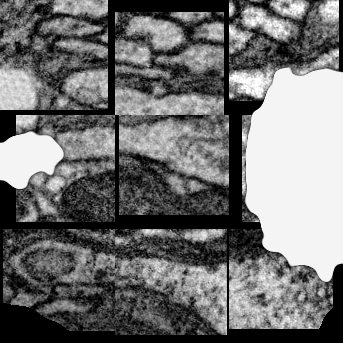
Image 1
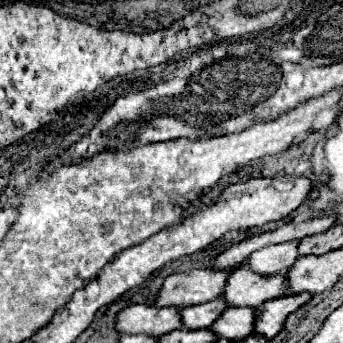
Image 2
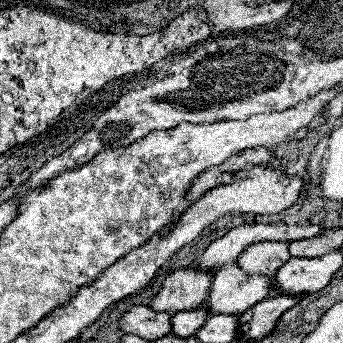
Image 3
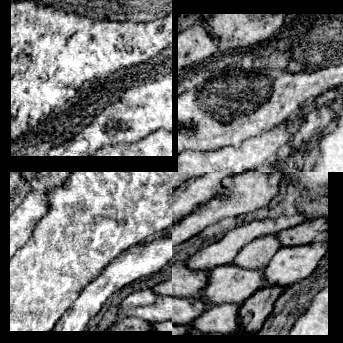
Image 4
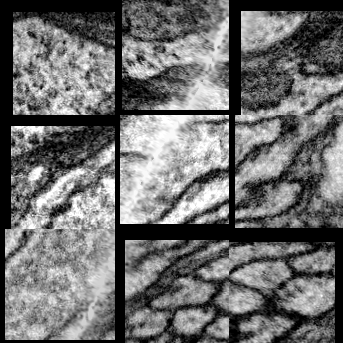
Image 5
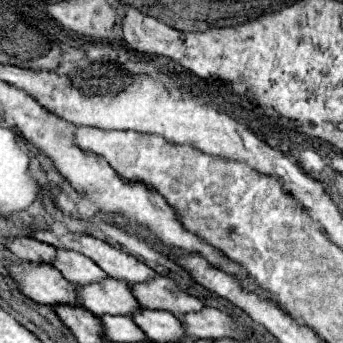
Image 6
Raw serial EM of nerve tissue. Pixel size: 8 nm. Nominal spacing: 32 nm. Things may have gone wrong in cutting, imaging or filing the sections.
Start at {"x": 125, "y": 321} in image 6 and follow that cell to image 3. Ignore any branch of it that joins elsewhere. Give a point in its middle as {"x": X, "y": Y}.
{"x": 217, "y": 331}

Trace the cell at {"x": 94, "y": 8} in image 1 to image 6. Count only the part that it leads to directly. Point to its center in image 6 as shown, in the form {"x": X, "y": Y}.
{"x": 43, "y": 285}

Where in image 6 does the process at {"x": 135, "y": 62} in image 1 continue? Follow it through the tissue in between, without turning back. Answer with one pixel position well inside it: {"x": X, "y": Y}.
{"x": 73, "y": 267}

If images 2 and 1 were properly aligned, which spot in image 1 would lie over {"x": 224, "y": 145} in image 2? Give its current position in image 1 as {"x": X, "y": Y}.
{"x": 136, "y": 148}

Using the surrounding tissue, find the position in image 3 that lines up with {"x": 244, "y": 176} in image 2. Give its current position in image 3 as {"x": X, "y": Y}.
{"x": 249, "y": 162}

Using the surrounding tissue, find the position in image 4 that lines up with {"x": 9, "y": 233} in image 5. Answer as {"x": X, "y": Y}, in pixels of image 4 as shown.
{"x": 20, "y": 228}

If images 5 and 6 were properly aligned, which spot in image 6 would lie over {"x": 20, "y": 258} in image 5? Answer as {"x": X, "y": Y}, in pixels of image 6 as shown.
{"x": 332, "y": 251}

